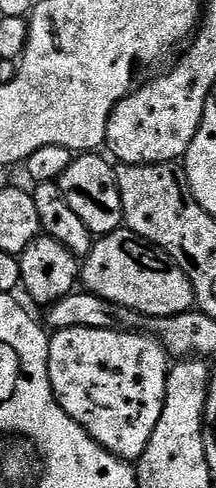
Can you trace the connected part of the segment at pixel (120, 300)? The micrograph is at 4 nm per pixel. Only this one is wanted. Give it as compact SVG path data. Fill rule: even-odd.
M125 228L101 235L95 241L89 254L81 263L80 282L87 291L102 298L111 307L123 306L126 310L135 310L136 313L143 314L143 319L146 320L174 317L177 314L193 311L196 306L194 289L185 272L163 250L158 249L157 246L151 246L140 235L133 234Z

